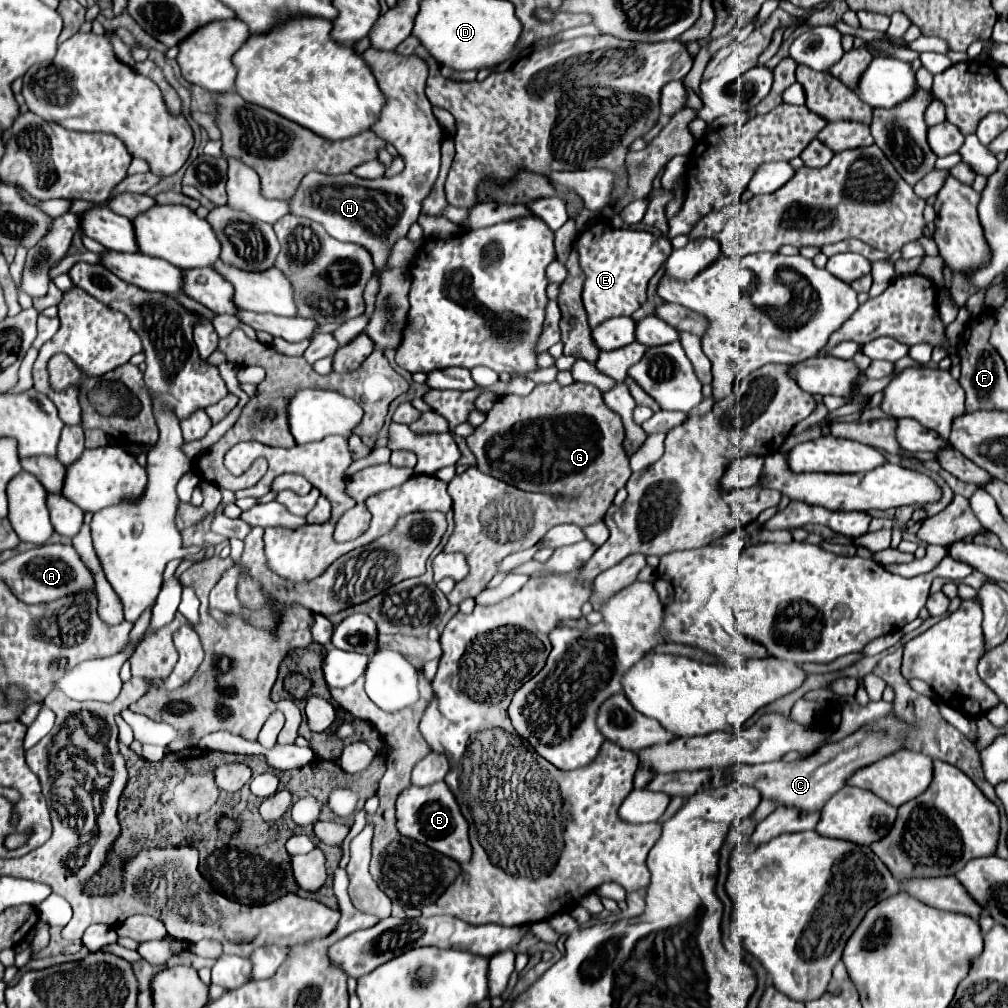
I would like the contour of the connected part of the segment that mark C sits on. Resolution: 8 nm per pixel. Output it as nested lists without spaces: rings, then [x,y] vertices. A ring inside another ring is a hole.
[[[888,716],[876,722],[874,728],[864,726],[860,730],[856,730],[854,734],[842,738],[840,742],[834,744],[826,744],[820,750],[816,750],[816,754],[808,756],[806,760],[796,760],[796,762],[766,762],[766,764],[754,764],[754,766],[740,766],[738,770],[738,782],[740,784],[748,784],[754,786],[762,792],[762,798],[772,798],[778,804],[784,806],[796,806],[804,812],[814,812],[820,810],[824,806],[824,802],[828,802],[828,798],[832,798],[832,794],[836,794],[842,786],[846,786],[846,780],[858,770],[864,768],[880,758],[884,758],[886,754],[892,754],[894,750],[902,748],[902,732],[906,730],[904,722]]]

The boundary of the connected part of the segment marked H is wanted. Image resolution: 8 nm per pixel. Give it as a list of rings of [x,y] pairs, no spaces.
[[[368,48],[362,54],[364,62],[370,66],[386,102],[372,132],[390,142],[400,156],[404,156],[406,168],[402,174],[384,180],[364,180],[350,174],[326,176],[320,172],[308,172],[290,200],[292,214],[306,216],[326,228],[330,236],[340,242],[354,242],[364,246],[372,258],[374,266],[386,264],[388,250],[398,238],[404,238],[410,226],[418,220],[422,210],[422,200],[432,190],[440,170],[440,140],[442,130],[432,114],[432,106],[424,96],[424,86],[428,78],[428,66],[418,56],[400,56],[396,52],[384,52]]]

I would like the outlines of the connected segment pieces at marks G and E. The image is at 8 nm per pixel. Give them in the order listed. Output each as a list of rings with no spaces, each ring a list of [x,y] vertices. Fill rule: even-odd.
[[[574,382],[570,386],[538,384],[526,398],[502,396],[486,414],[486,420],[474,430],[472,436],[466,438],[468,448],[474,452],[478,460],[476,464],[478,468],[470,468],[464,474],[456,474],[448,484],[448,492],[454,502],[452,508],[456,528],[444,550],[462,552],[470,564],[470,574],[454,586],[454,590],[448,594],[448,602],[458,604],[464,598],[476,598],[496,574],[500,560],[504,560],[512,552],[532,548],[536,542],[544,538],[544,534],[552,526],[566,522],[578,526],[600,522],[608,506],[612,504],[616,492],[628,482],[632,474],[628,458],[622,450],[622,440],[624,440],[622,418],[604,404],[602,394],[594,384],[582,384],[582,382]],[[548,494],[563,494],[572,498],[564,501]]]
[[[602,216],[588,224],[588,228],[576,238],[574,246],[584,272],[582,302],[592,328],[614,316],[632,316],[646,302],[646,286],[650,278],[662,268],[672,252],[666,238],[656,238],[644,230],[614,228]]]

